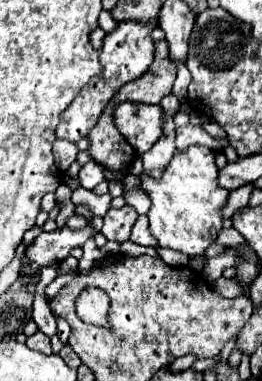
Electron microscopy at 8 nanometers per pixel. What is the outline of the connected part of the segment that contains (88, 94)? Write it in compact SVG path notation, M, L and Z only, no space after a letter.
M120 22L116 30L104 36L104 46L100 50L100 66L102 72L94 76L82 92L72 100L72 104L62 112L60 124L56 128L56 136L78 142L80 138L88 136L88 132L96 126L104 106L114 98L114 94L128 82L140 78L154 60L154 40L150 32L158 26L158 22Z

